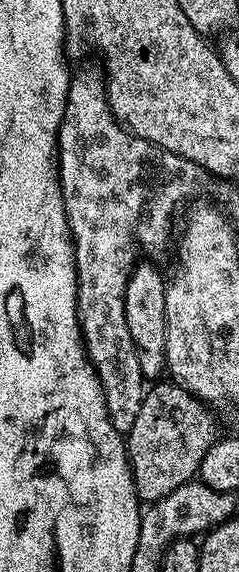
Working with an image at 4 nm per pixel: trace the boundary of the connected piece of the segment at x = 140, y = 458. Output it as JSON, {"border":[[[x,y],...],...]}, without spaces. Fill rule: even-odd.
{"border":[[[171,380],[164,381],[145,393],[142,408],[138,408],[138,420],[134,420],[134,428],[126,431],[132,483],[137,498],[144,504],[162,500],[162,496],[170,496],[174,488],[193,481],[202,464],[202,456],[218,437],[217,415],[189,390],[183,390]]]}

